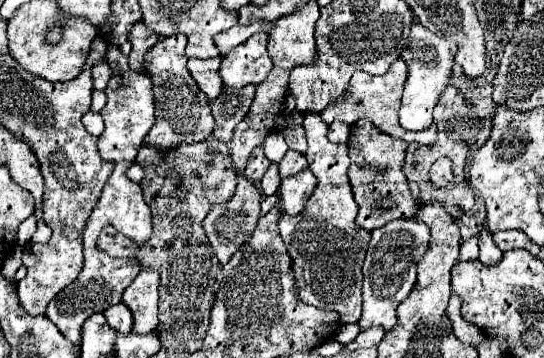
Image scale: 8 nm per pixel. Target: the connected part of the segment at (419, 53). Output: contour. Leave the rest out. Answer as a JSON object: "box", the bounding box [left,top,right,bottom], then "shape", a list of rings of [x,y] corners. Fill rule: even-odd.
{"box":[400,23,456,131],"shape":[[[420,23],[412,25],[408,45],[404,45],[402,59],[406,61],[410,73],[406,79],[404,95],[402,95],[402,105],[400,105],[400,125],[408,131],[424,131],[430,129],[432,125],[432,109],[436,107],[438,97],[446,89],[450,75],[452,75],[452,65],[454,65],[454,55],[456,55],[456,45],[448,43],[442,37],[436,37],[430,33],[426,27]]]}

